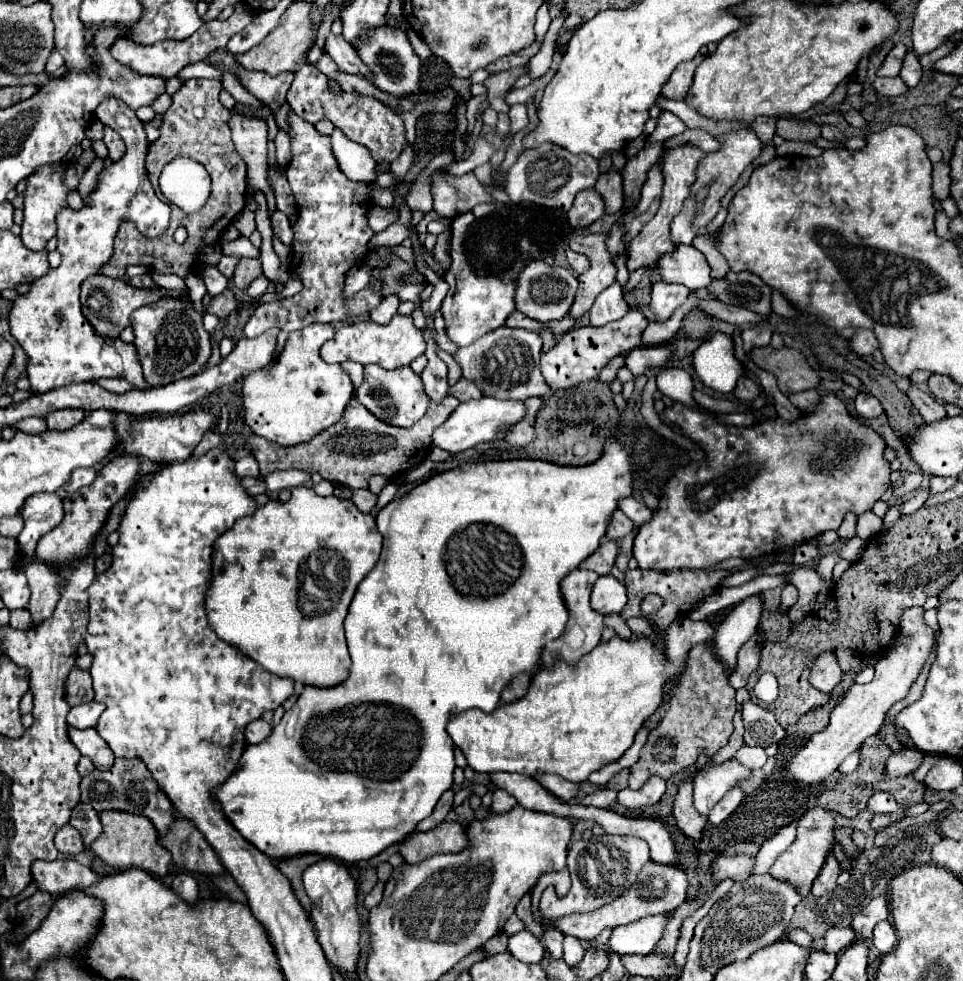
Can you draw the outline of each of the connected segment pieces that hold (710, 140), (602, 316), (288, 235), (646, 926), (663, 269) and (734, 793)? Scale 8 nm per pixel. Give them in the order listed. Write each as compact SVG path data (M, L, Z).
M686 129L684 133L668 139L666 147L675 148L687 142L699 147L705 153L715 152L721 147L720 142L715 137L700 129Z
M616 280L612 286L602 290L590 308L590 324L592 326L604 326L612 320L620 320L628 312L628 304L622 296L622 286Z
M280 210L274 212L274 216L272 216L272 228L274 228L274 234L280 238L280 242L284 242L288 246L292 244L294 232L292 232L292 226L290 226L288 216L284 212L280 212Z
M664 912L636 920L626 926L616 926L608 940L608 950L618 956L650 954L654 950L654 944L662 938L670 916L672 912Z
M678 244L672 254L662 256L656 270L650 272L650 278L684 284L690 290L706 288L712 282L710 266L704 254L698 252L694 246L686 244Z
M740 786L732 788L708 814L708 824L712 826L718 826L722 820L726 820L738 806L740 806L740 800L744 800L744 792Z

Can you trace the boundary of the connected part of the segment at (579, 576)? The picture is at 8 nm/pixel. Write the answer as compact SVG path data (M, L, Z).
M576 568L560 582L560 592L564 598L564 604L570 612L570 624L576 624L584 632L584 642L580 648L568 652L568 662L578 662L582 656L586 656L602 636L604 628L604 616L598 612L592 612L590 608L590 592L592 584L598 580L594 572Z

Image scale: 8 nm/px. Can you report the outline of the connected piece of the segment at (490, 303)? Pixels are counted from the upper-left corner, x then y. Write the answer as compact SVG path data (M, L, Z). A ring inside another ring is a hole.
M470 211L455 217L451 222L450 256L452 256L452 264L450 264L448 272L444 272L444 280L450 284L450 290L448 290L448 294L442 302L442 308L440 308L442 316L446 320L448 338L460 348L470 346L480 336L504 326L506 320L516 310L516 304L514 304L516 274L512 274L508 280L504 280L502 274L478 276L466 260L463 242L466 232L474 220L475 217Z

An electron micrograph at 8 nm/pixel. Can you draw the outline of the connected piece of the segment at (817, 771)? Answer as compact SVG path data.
M908 608L902 612L900 616L900 630L906 632L906 634L914 634L910 636L902 646L890 650L888 654L884 654L878 662L876 662L876 676L870 684L854 684L844 700L832 710L830 714L830 724L824 732L820 734L814 734L808 744L796 754L796 758L786 766L788 774L798 780L800 784L816 784L816 782L822 782L824 778L828 778L832 772L838 770L838 766L842 764L842 760L856 752L862 742L868 738L868 736L874 736L882 722L884 722L884 716L886 712L902 698L908 696L908 690L910 686L914 684L914 680L918 678L924 662L928 660L930 656L930 650L934 646L934 632L924 624L924 610L922 608Z

